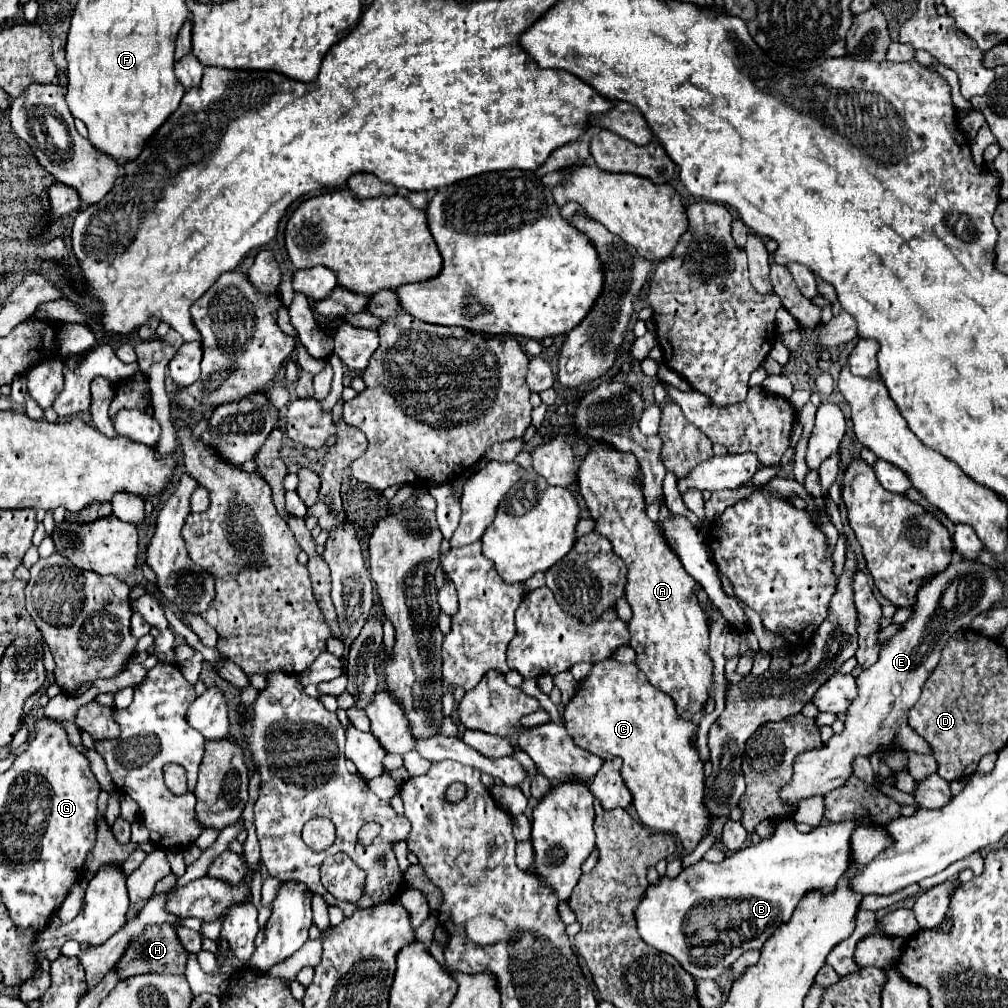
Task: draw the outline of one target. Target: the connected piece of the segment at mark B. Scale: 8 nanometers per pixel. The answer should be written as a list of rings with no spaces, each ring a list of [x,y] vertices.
[[[785,819],[777,825],[775,835],[761,839],[755,845],[731,853],[723,863],[697,861],[685,867],[675,879],[663,875],[655,885],[649,885],[635,909],[637,931],[641,939],[673,955],[695,979],[717,979],[731,969],[731,965],[749,949],[761,949],[769,935],[785,921],[789,921],[799,899],[811,891],[821,889],[823,893],[833,891],[837,879],[847,871],[849,865],[849,835],[853,821],[831,823],[813,827],[809,833],[799,833],[793,819]]]

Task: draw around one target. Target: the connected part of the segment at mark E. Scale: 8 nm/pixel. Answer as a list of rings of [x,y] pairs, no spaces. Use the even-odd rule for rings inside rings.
[[[965,559],[951,563],[947,569],[937,573],[937,577],[929,579],[917,591],[917,601],[911,607],[913,615],[891,639],[883,643],[877,663],[857,677],[859,695],[847,711],[843,733],[833,735],[821,749],[805,751],[795,759],[793,781],[781,789],[781,799],[789,801],[789,805],[797,805],[803,797],[825,795],[841,787],[853,773],[853,757],[877,753],[879,745],[891,743],[895,737],[909,751],[933,755],[931,745],[907,725],[907,711],[919,699],[921,689],[929,679],[929,673],[933,673],[937,667],[941,649],[949,637],[953,637],[957,629],[969,627],[977,615],[993,609],[1001,597],[1003,581],[999,579],[997,571],[979,561]]]

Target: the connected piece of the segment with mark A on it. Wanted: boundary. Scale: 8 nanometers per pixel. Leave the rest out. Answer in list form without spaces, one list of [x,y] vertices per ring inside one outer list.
[[[581,435],[579,439],[589,445],[589,453],[577,471],[579,491],[597,523],[595,531],[611,541],[613,551],[629,569],[625,597],[633,609],[629,645],[637,653],[635,665],[653,687],[675,699],[683,719],[693,719],[693,715],[703,709],[713,681],[713,661],[707,651],[709,627],[695,595],[695,581],[685,573],[679,557],[665,541],[659,523],[651,521],[645,513],[647,503],[639,483],[641,469],[633,453],[609,449],[593,441],[593,437]]]

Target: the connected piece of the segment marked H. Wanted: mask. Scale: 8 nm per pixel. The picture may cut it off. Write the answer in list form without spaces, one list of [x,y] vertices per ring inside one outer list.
[[[165,923],[165,925],[149,925],[149,929],[145,929],[145,933],[141,933],[141,937],[137,937],[137,941],[133,941],[133,945],[129,945],[129,949],[125,949],[121,961],[115,965],[115,969],[121,979],[133,977],[133,975],[143,975],[143,973],[183,975],[185,961],[187,961],[187,951],[181,945],[175,927]]]

